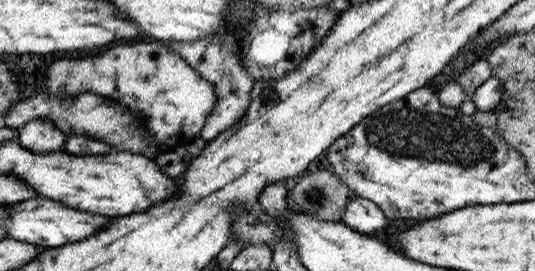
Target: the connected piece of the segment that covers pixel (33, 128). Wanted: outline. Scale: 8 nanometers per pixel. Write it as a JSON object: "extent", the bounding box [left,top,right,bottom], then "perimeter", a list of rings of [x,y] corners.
{"extent":[17,116,64,153],"perimeter":[[[45,116],[31,118],[18,128],[18,132],[17,140],[22,149],[26,149],[30,153],[62,151],[64,133]]]}

